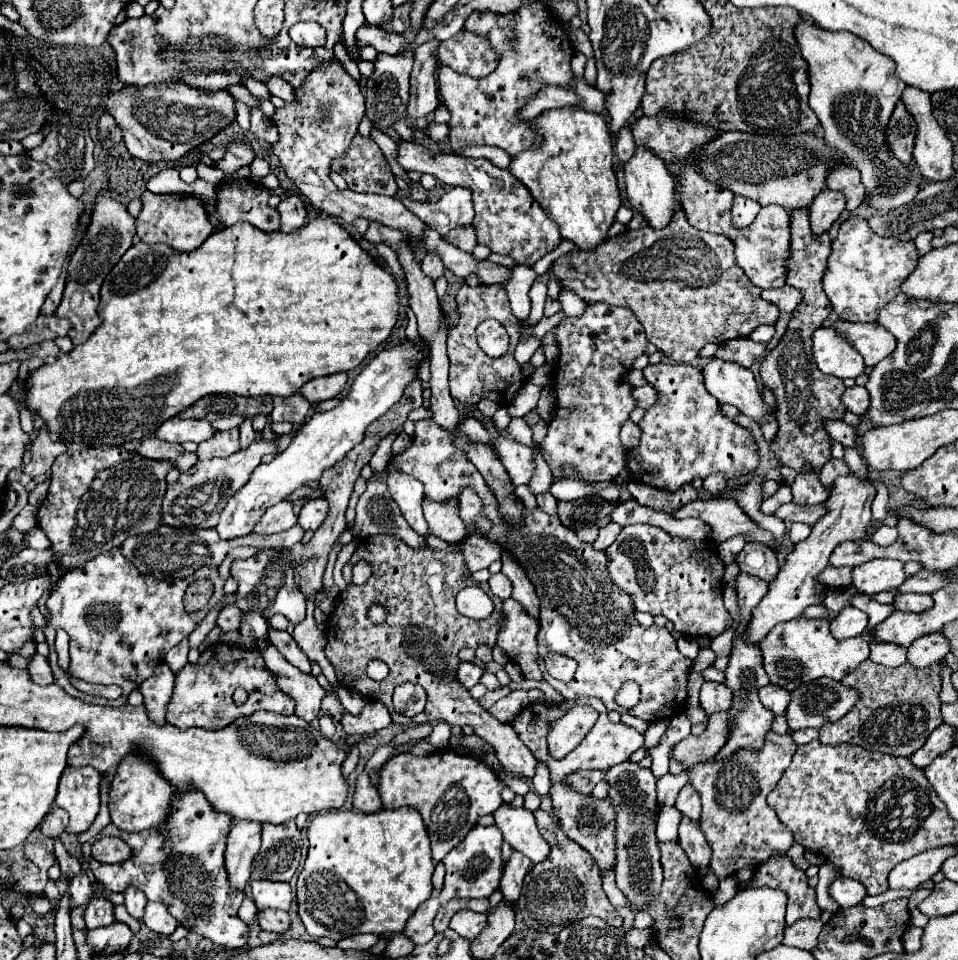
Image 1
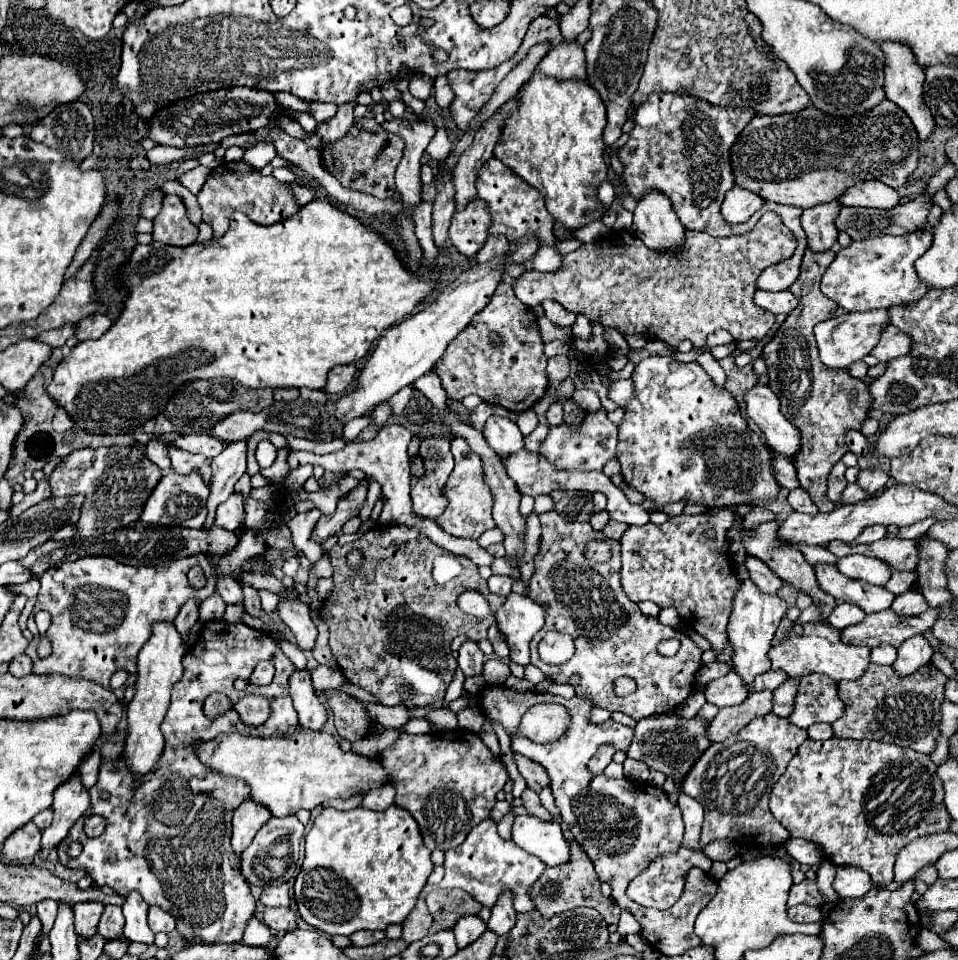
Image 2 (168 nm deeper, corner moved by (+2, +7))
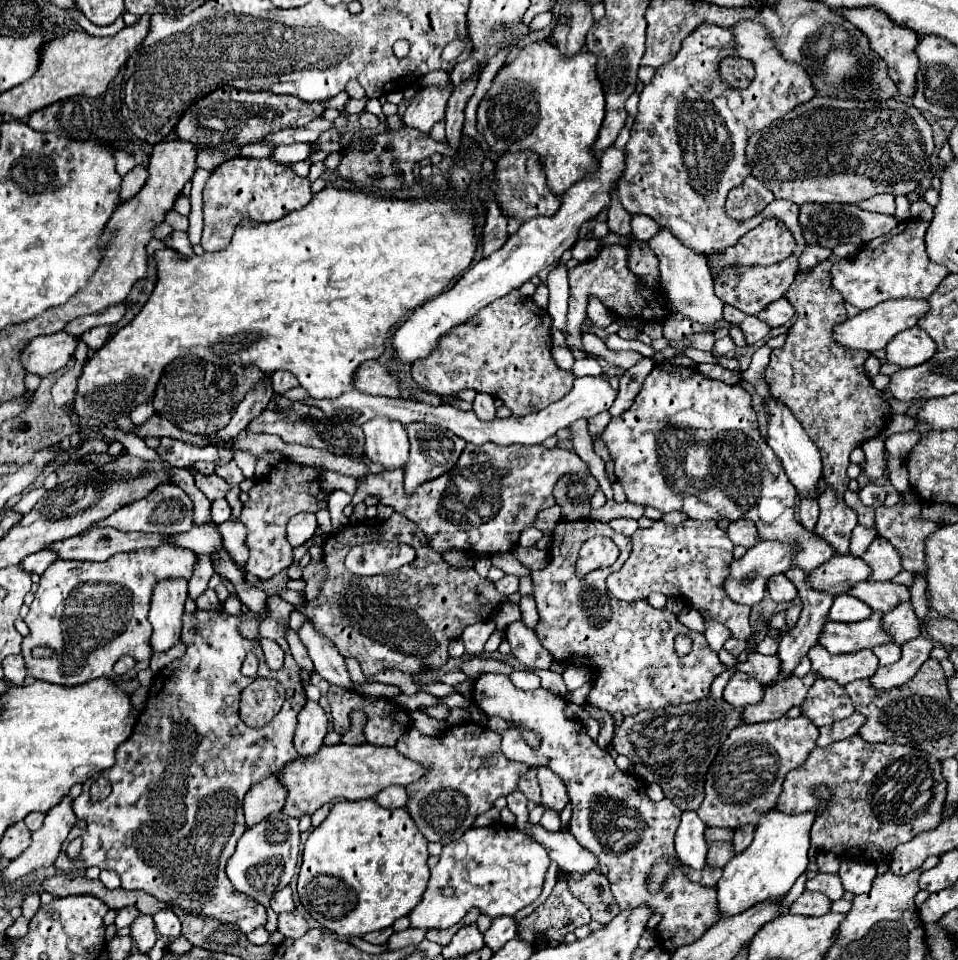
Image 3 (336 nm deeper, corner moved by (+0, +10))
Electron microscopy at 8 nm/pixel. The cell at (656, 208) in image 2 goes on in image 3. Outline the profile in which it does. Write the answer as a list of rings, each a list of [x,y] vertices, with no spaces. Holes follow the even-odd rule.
[[[659,227],[659,231],[647,243],[659,259],[661,289],[665,299],[669,301],[669,309],[703,325],[717,323],[723,317],[723,301],[715,295],[713,275],[707,267],[707,257],[701,257],[701,253],[693,253],[693,249],[681,245],[681,241],[677,241],[677,237],[673,237],[673,233],[669,233],[669,229],[665,227]]]

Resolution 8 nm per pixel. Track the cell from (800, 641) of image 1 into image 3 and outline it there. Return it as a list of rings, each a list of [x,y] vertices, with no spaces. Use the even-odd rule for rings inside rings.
[[[815,643],[813,649],[809,649],[807,657],[811,659],[813,673],[833,679],[839,685],[847,685],[857,679],[873,677],[873,673],[879,667],[879,661],[871,649],[861,649],[861,651],[843,653],[843,655],[831,655],[821,643]]]

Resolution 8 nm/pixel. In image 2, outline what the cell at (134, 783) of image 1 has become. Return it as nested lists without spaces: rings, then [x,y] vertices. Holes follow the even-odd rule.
[[[155,622],[151,626],[151,638],[145,642],[145,646],[141,648],[139,656],[137,656],[137,672],[139,678],[135,682],[135,698],[129,702],[127,706],[127,744],[125,744],[125,760],[129,764],[129,768],[135,772],[135,776],[143,776],[147,774],[159,760],[161,752],[163,752],[163,734],[159,730],[159,724],[163,722],[167,708],[169,708],[169,696],[171,696],[171,688],[175,684],[175,680],[179,680],[179,676],[183,676],[183,666],[181,666],[181,658],[185,656],[187,648],[185,642],[181,638],[181,634],[177,632],[173,622]]]

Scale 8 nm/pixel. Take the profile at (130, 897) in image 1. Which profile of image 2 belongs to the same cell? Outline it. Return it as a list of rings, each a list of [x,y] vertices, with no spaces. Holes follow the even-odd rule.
[[[131,892],[123,904],[125,914],[125,938],[131,942],[153,944],[155,934],[147,924],[149,904],[139,896],[139,892]]]

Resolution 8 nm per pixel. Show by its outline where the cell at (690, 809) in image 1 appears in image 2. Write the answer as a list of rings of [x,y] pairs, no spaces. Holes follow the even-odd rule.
[[[685,794],[685,796],[679,796],[679,808],[683,810],[683,822],[685,822],[685,834],[683,834],[681,846],[691,850],[701,850],[699,834],[703,824],[703,806],[695,798]]]

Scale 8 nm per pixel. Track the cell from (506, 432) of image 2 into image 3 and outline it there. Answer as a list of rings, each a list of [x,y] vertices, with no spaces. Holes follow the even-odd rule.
[[[477,393],[475,401],[473,401],[473,411],[481,421],[493,421],[497,417],[493,397],[489,393]]]

